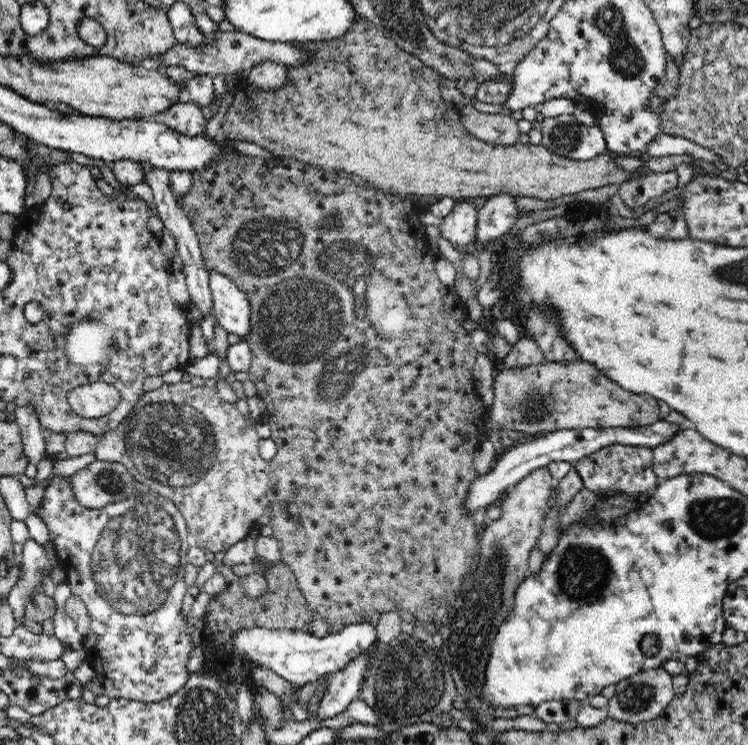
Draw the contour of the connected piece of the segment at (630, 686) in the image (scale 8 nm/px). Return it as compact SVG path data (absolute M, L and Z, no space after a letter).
M660 666L639 672L627 680L618 682L615 695L608 699L607 716L632 724L646 724L647 721L655 719L675 695L672 678L673 676Z

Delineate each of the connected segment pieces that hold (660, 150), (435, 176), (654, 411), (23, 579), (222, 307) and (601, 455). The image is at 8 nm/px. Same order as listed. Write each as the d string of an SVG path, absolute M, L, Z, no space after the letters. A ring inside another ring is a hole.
M661 133L653 142L650 142L646 146L646 152L652 157L687 155L691 159L707 160L718 167L723 167L725 164L719 160L714 151L690 140L665 133Z
M361 15L341 37L314 42L294 41L291 45L301 48L310 62L288 67L288 80L278 90L256 91L246 79L241 81L233 90L234 100L223 117L221 131L226 139L256 144L276 156L292 156L314 166L337 167L360 176L375 188L386 192L393 190L398 197L416 195L465 199L511 194L540 199L541 202L561 201L589 188L597 189L604 195L608 193L608 188L610 191L616 189L646 169L650 171L645 165L633 172L624 171L614 161L614 155L609 153L588 161L572 160L558 156L542 145L517 143L504 146L475 138L464 127L458 110L445 104L441 96L442 75L424 65L418 57L402 50ZM380 102L384 102L386 108L376 108Z
M576 360L574 362L544 362L529 367L496 368L494 373L493 401L488 416L492 421L492 427L484 427L484 433L492 432L494 428L499 430L504 437L503 430L516 430L524 434L536 436L546 434L554 430L576 430L576 428L632 428L648 426L658 421L658 402L652 396L646 394L630 394L622 390L619 384L610 382L594 370L594 366L588 364L588 360Z
M32 537L24 545L24 560L20 565L18 582L7 596L7 604L13 611L18 624L24 625L27 601L30 595L43 593L43 573L50 566L45 548L36 543Z
M213 270L209 271L209 287L216 324L220 324L228 334L246 340L250 332L251 306L244 292L233 280Z
M619 444L605 446L571 463L571 466L580 475L583 486L595 492L599 499L604 498L606 492L610 492L610 490L628 496L652 492L659 481L653 471L653 449L645 446Z

